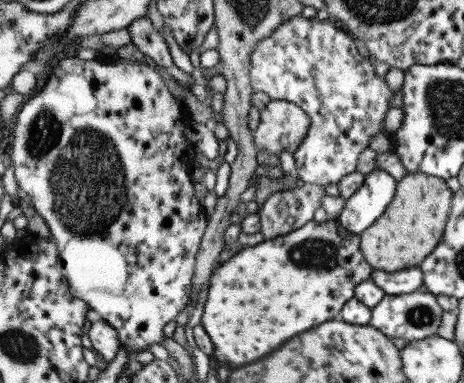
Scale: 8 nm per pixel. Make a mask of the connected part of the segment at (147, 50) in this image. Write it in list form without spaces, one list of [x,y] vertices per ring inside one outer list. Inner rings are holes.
[[[138,17],[134,23],[126,28],[131,43],[144,55],[150,56],[158,66],[163,67],[166,72],[174,78],[182,88],[190,89],[193,85],[193,78],[188,71],[175,66],[169,43],[164,36],[154,28],[152,20],[147,17]],[[190,84],[190,86],[188,86]]]

